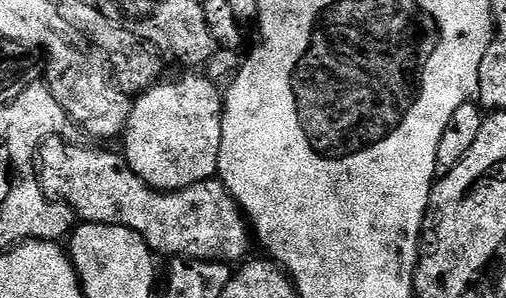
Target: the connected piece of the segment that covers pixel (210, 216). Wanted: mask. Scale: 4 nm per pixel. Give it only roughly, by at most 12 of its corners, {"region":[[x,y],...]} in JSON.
{"region":[[49,136],[38,175],[85,224],[167,258],[244,262],[254,236],[219,178],[152,188],[119,151]]}

